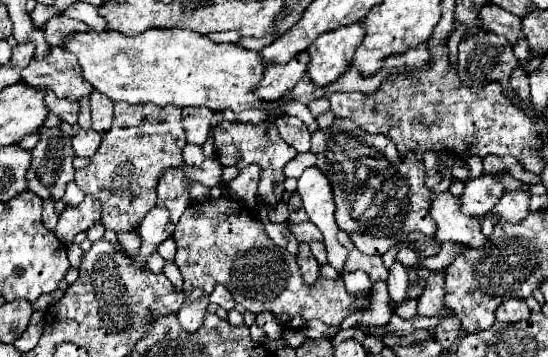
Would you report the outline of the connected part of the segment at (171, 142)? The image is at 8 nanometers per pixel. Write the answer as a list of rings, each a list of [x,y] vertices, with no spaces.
[[[114,105],[114,121],[98,151],[90,157],[90,165],[78,169],[74,175],[76,185],[100,201],[100,223],[114,233],[130,231],[138,221],[156,205],[156,185],[166,169],[184,167],[182,149],[186,145],[186,133],[182,127],[180,107],[166,105]]]

